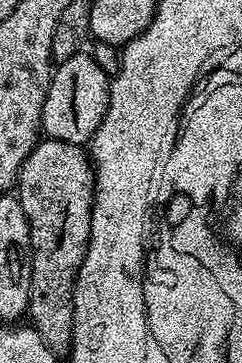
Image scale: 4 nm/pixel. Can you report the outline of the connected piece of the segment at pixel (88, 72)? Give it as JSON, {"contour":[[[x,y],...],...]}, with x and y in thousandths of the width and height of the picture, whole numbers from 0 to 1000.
{"contour":[[[364,143],[314,146],[293,163],[248,171],[223,187],[194,273],[178,284],[169,353],[182,375],[331,402],[380,391],[409,339],[426,339],[426,317],[442,317],[455,231],[459,215]]]}

